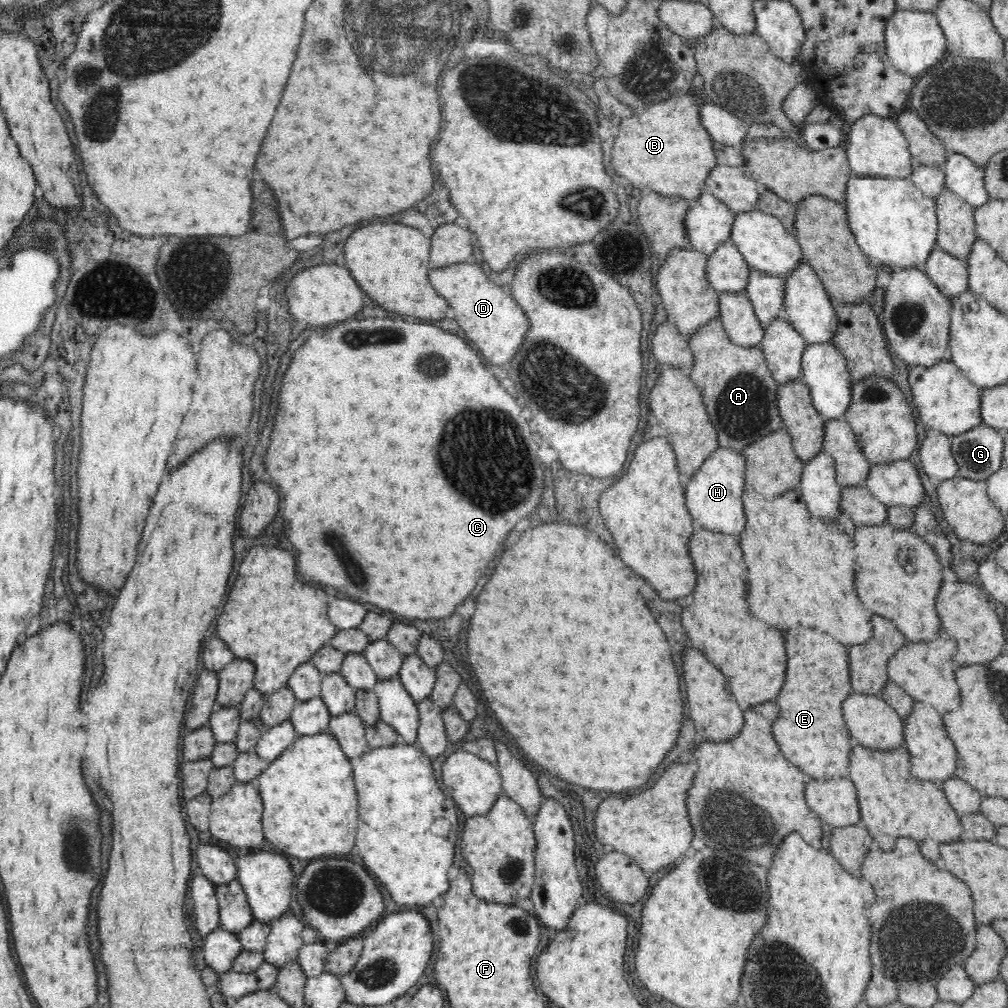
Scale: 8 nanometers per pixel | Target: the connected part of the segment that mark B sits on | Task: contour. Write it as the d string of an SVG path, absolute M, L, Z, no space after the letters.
M690 93L636 110L616 128L612 168L634 188L650 188L663 196L678 195L693 203L706 187L707 175L718 166L713 140L701 121L704 97Z

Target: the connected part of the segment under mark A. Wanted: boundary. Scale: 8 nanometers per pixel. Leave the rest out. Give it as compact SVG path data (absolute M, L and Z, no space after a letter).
M718 318L699 327L688 339L694 356L694 366L688 372L702 394L720 447L742 453L750 443L784 429L777 407L780 385L772 377L759 346L736 346Z

